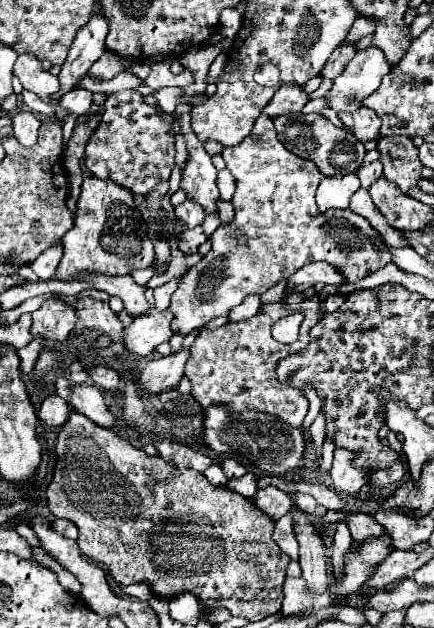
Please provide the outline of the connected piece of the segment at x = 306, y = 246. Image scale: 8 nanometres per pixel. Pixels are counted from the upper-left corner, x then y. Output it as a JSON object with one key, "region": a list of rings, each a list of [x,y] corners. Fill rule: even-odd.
{"region":[[[259,115],[255,121],[255,127],[247,139],[239,147],[227,147],[223,149],[221,157],[227,163],[227,169],[233,173],[237,191],[233,197],[233,207],[235,207],[235,219],[229,227],[221,225],[213,235],[211,243],[213,249],[197,263],[193,265],[181,279],[179,289],[171,297],[171,313],[173,313],[173,323],[175,333],[189,335],[197,329],[201,329],[205,323],[209,323],[215,317],[227,317],[229,311],[239,305],[247,295],[261,295],[269,287],[273,287],[279,279],[291,277],[297,269],[301,269],[307,263],[313,261],[327,261],[333,267],[337,267],[349,283],[355,283],[367,273],[377,271],[379,267],[387,265],[391,261],[391,255],[383,249],[381,253],[377,247],[371,245],[371,239],[381,239],[379,233],[363,219],[361,215],[353,213],[351,209],[339,211],[331,209],[327,213],[319,213],[319,207],[315,203],[315,191],[319,187],[321,173],[319,169],[311,163],[305,161],[293,153],[289,153],[281,141],[275,137],[275,127],[273,121],[267,119],[265,115]]]}

